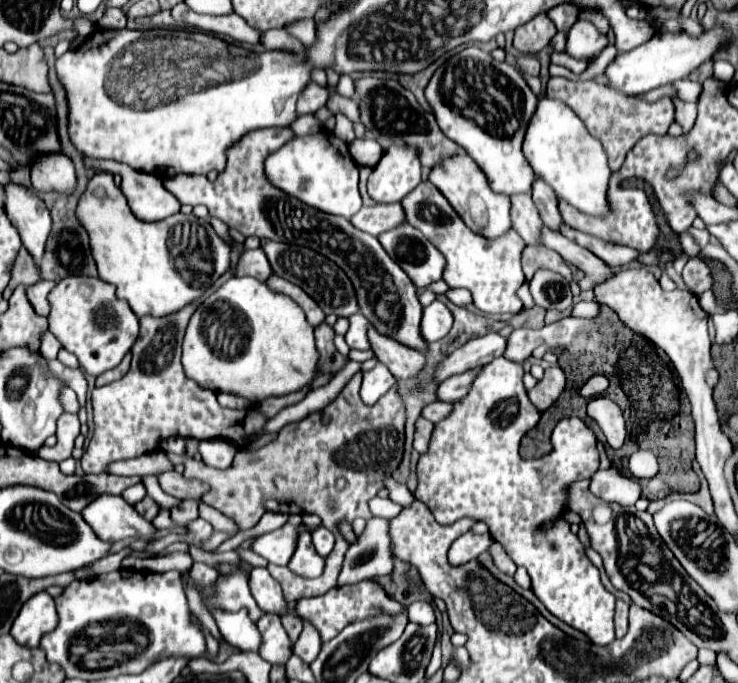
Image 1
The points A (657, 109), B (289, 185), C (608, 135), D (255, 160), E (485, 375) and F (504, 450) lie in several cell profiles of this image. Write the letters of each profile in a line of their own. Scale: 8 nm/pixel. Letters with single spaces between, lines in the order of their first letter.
A C
B
D
E F

